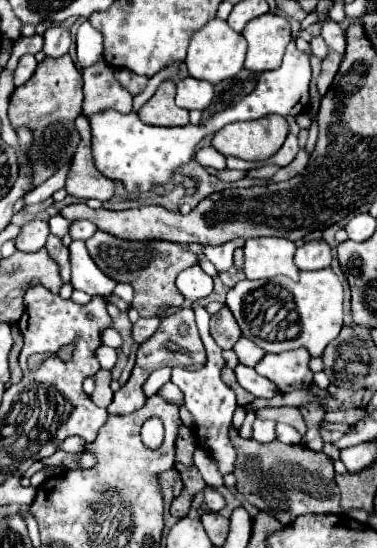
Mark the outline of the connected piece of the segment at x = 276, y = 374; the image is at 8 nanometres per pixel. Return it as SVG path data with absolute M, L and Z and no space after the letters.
M294 349L286 353L266 353L256 371L268 377L282 393L296 389L308 389L312 385L312 371L308 367L310 353L306 349Z

